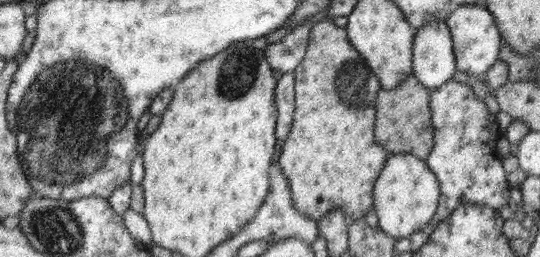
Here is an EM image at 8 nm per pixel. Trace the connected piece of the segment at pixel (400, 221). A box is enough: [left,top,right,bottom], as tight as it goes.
[373,153,440,241]

